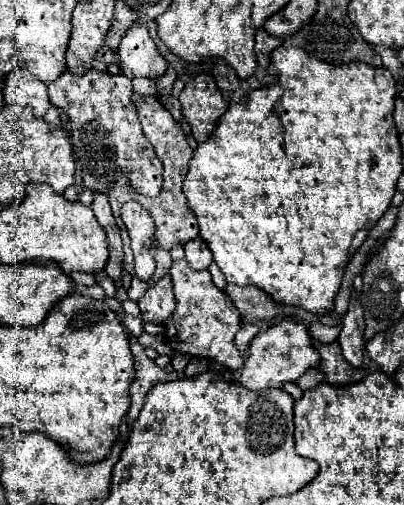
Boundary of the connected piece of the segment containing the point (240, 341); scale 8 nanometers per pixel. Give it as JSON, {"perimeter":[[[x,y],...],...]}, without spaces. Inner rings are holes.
{"perimeter":[[[243,323],[240,331],[235,336],[235,345],[241,352],[247,350],[250,341],[258,333],[259,326],[257,323]]]}

